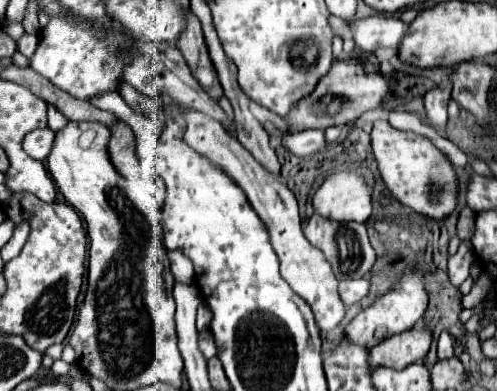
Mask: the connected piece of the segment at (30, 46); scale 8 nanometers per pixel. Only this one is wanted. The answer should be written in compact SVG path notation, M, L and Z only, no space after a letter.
M23 35L21 39L19 39L19 43L17 43L17 47L19 47L19 51L25 55L25 57L31 57L35 51L37 51L37 45L39 45L39 37L37 35Z

